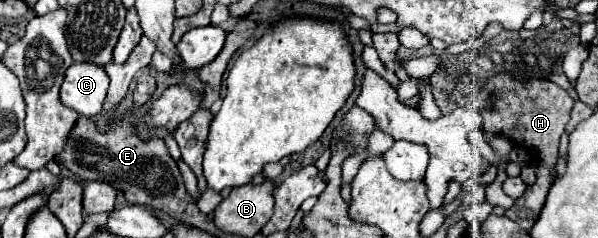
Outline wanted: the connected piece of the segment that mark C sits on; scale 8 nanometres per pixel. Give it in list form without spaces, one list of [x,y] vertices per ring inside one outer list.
[[[73,63],[61,85],[61,103],[75,109],[79,115],[95,117],[103,109],[109,77],[103,65]]]

